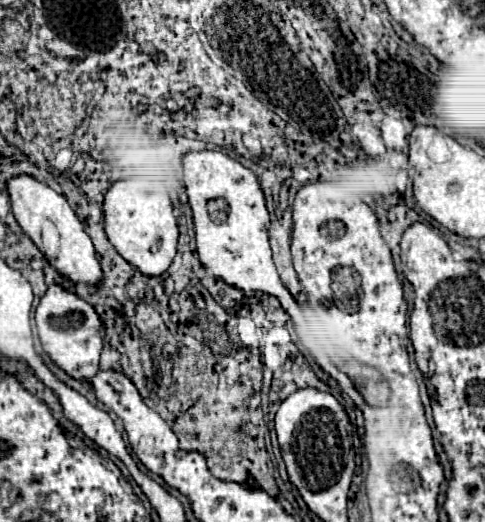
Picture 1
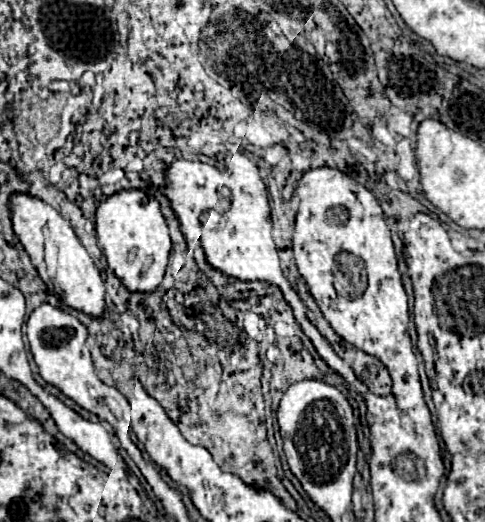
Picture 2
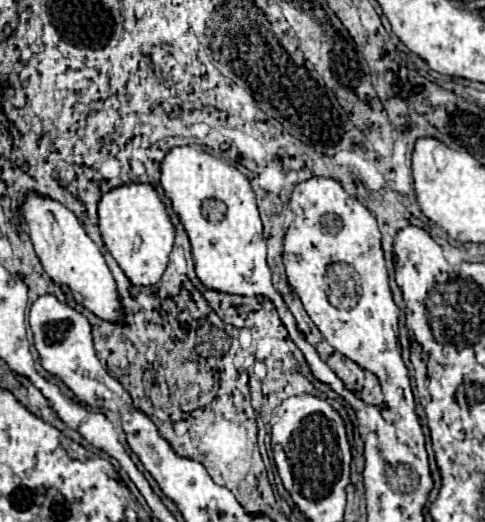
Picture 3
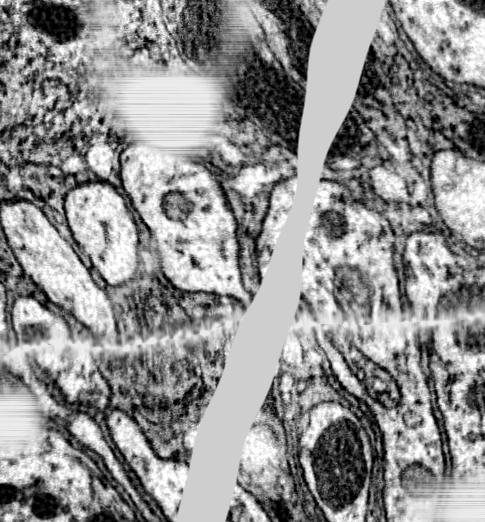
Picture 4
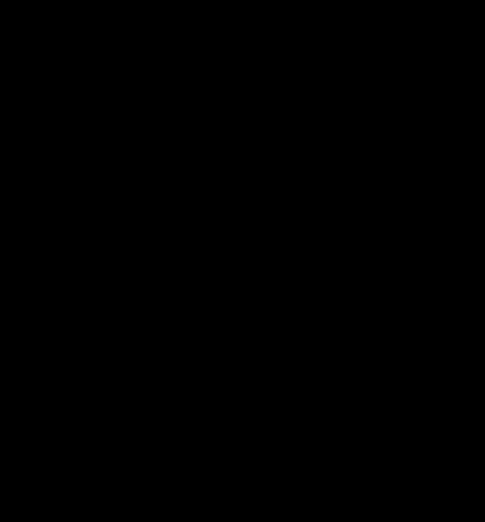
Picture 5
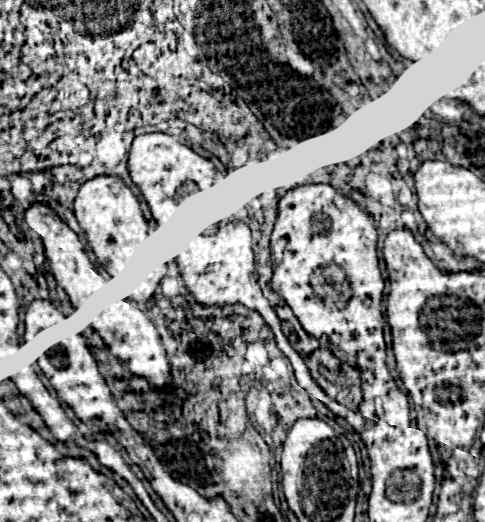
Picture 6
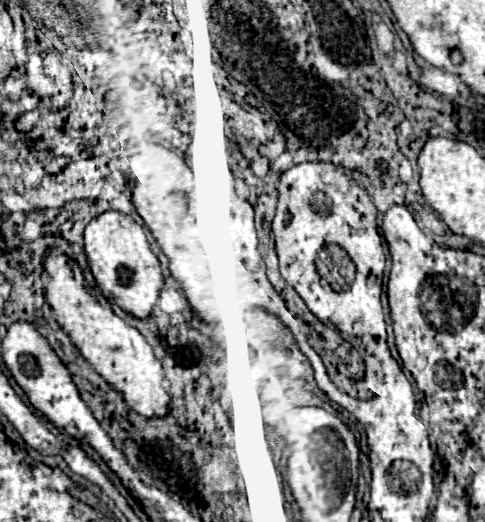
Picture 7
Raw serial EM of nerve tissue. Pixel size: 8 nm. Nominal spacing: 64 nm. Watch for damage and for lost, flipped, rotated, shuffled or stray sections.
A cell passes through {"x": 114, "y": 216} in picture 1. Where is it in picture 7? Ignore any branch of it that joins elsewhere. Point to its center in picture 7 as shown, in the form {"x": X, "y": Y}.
{"x": 116, "y": 245}

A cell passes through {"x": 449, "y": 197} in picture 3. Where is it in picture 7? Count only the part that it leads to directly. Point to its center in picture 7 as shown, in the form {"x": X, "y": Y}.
{"x": 476, "y": 200}

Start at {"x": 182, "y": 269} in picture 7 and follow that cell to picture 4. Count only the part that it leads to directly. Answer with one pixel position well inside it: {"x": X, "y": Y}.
{"x": 200, "y": 253}

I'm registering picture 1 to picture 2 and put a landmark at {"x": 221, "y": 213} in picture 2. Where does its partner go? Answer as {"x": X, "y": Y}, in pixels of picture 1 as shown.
{"x": 216, "y": 224}

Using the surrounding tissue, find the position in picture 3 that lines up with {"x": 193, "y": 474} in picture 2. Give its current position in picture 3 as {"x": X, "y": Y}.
{"x": 188, "y": 485}

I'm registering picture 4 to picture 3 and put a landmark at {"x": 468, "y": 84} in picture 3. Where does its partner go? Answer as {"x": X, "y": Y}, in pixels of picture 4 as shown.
{"x": 484, "y": 90}

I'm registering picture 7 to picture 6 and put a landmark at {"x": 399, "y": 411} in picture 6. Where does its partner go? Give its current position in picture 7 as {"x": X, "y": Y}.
{"x": 403, "y": 394}

